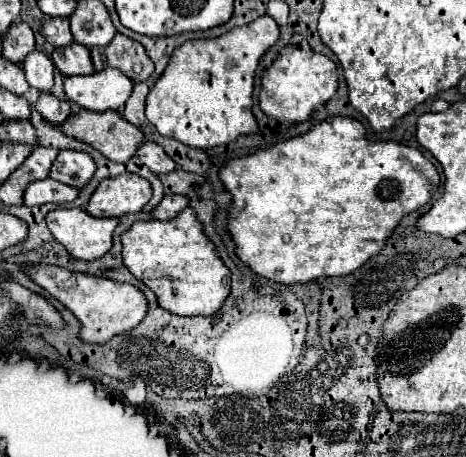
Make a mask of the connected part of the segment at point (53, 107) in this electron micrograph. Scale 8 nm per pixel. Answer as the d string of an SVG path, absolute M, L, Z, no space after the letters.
M40 93L38 101L32 105L32 109L36 109L46 121L50 123L58 123L58 121L66 121L66 117L70 115L70 103L56 99L52 93Z

